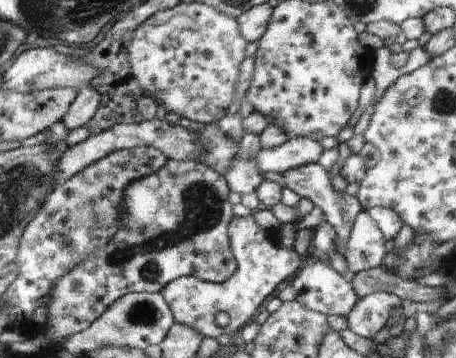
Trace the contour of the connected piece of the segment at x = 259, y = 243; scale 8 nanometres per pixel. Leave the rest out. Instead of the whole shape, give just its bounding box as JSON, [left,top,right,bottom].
[161,215,300,338]

